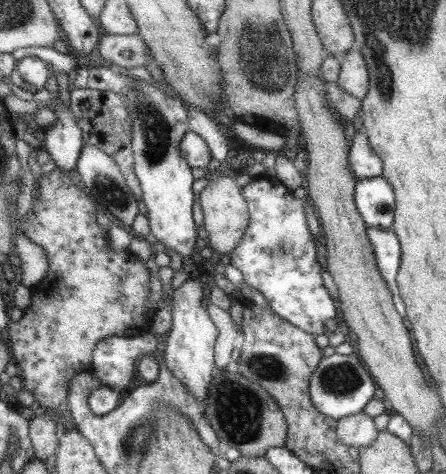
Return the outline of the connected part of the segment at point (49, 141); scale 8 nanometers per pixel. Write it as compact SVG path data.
M60 98L53 99L55 122L46 130L43 142L45 146L42 149L59 169L73 175L84 146L82 130L73 116L72 108L66 106Z

